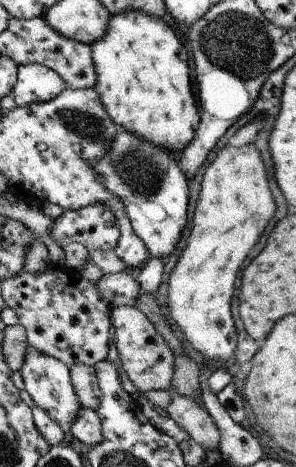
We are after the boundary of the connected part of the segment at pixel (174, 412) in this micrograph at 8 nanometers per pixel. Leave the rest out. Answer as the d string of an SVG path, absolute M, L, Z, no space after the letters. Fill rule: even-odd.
M174 393L171 397L171 404L166 409L169 416L185 432L189 432L191 440L197 442L199 446L204 446L206 451L219 450L219 428L203 403L199 404L189 396Z

